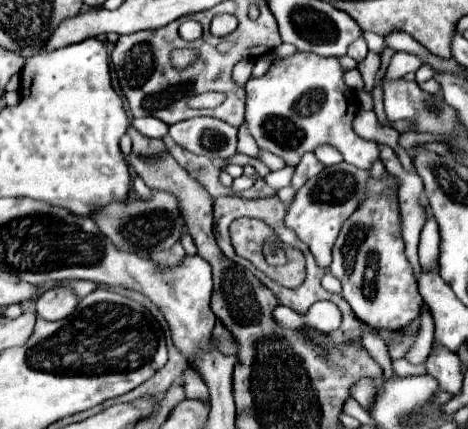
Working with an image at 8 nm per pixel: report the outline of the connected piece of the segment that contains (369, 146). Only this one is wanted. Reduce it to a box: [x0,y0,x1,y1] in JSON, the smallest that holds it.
[245,52,379,170]

